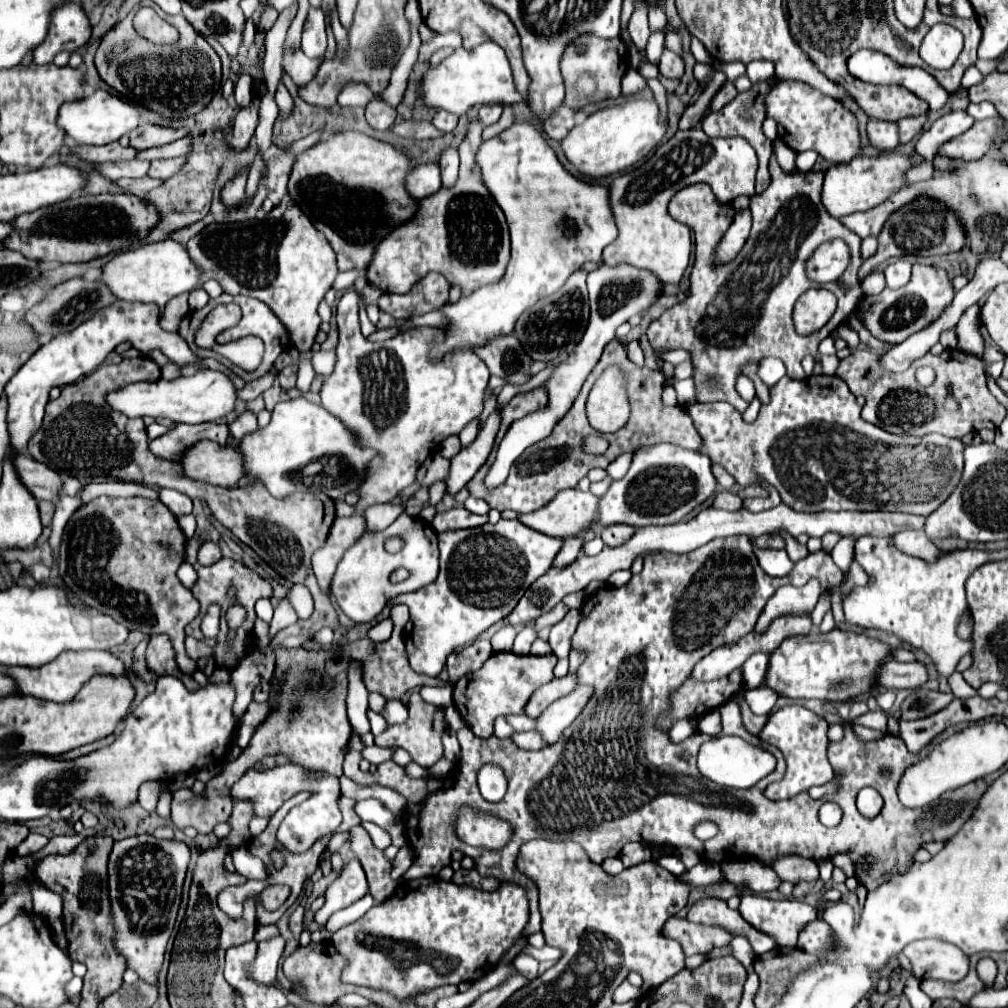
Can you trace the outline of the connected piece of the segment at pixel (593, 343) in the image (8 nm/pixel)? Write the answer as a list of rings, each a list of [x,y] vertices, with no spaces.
[[[599,265],[595,267],[589,275],[587,275],[587,289],[589,289],[589,303],[591,303],[591,317],[585,329],[585,335],[581,337],[581,341],[577,343],[577,347],[565,357],[561,359],[553,373],[549,375],[549,379],[543,383],[545,391],[549,395],[549,405],[533,415],[527,415],[521,421],[515,421],[511,425],[511,429],[505,435],[505,479],[509,475],[509,469],[513,465],[513,461],[523,453],[523,449],[529,443],[537,443],[541,439],[545,439],[551,429],[553,423],[557,419],[561,419],[561,415],[565,415],[573,403],[573,399],[579,395],[585,379],[589,377],[591,369],[597,365],[603,347],[615,337],[615,329],[629,321],[631,315],[649,309],[651,305],[657,303],[659,299],[659,281],[655,275],[649,275],[647,271],[629,267],[629,265],[617,265],[617,267],[609,267],[609,265]]]

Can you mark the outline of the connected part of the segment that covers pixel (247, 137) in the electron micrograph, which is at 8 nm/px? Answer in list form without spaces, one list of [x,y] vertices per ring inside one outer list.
[[[245,107],[235,115],[233,135],[229,139],[229,147],[233,151],[243,151],[249,145],[249,141],[253,139],[257,121],[259,121],[259,111],[255,107]]]

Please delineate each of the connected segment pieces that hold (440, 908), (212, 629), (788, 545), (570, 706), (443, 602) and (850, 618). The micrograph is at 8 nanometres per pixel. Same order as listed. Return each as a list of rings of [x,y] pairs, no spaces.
[[[421,877],[413,881],[401,881],[393,899],[373,905],[359,921],[345,925],[331,939],[335,951],[347,961],[341,971],[343,983],[387,991],[403,1003],[441,985],[459,985],[463,981],[471,983],[481,979],[485,973],[497,967],[501,957],[523,937],[527,921],[527,895],[525,889],[515,883],[501,883],[497,891],[489,893],[471,885],[455,885],[439,877]]]
[[[217,605],[209,607],[209,611],[207,611],[207,615],[205,615],[203,623],[201,623],[201,631],[203,631],[203,635],[207,639],[217,637],[217,633],[219,633],[219,607]]]
[[[781,531],[779,535],[785,539],[785,551],[787,551],[787,555],[789,555],[793,561],[799,561],[799,559],[803,559],[803,557],[809,555],[809,549],[807,549],[805,545],[797,543],[797,539],[795,539],[793,535],[787,535],[785,531]]]
[[[577,685],[569,695],[557,699],[551,703],[537,719],[535,719],[535,731],[541,735],[541,739],[547,745],[553,745],[565,727],[569,727],[575,717],[583,711],[585,703],[589,701],[589,695],[593,693],[587,685]]]
[[[517,519],[441,533],[437,579],[417,591],[391,597],[387,603],[405,603],[411,609],[413,631],[404,641],[413,671],[437,677],[455,647],[473,643],[479,633],[513,611],[527,587],[549,570],[563,543],[565,539],[533,531]]]
[[[861,537],[857,541],[855,559],[873,583],[857,587],[847,595],[843,601],[845,621],[863,629],[895,633],[899,639],[911,643],[911,647],[925,651],[933,659],[939,675],[949,677],[957,661],[971,653],[971,639],[963,641],[957,637],[957,619],[967,609],[965,581],[975,567],[983,563],[981,555],[983,553],[975,549],[961,549],[947,553],[937,563],[925,563],[897,551],[889,545],[889,539]]]

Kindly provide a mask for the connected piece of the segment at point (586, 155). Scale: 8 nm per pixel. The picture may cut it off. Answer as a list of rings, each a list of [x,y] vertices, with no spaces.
[[[627,101],[623,105],[605,107],[589,115],[581,125],[573,127],[561,141],[565,157],[589,177],[609,177],[625,171],[643,159],[665,135],[665,125],[659,123],[659,107],[655,101]]]

